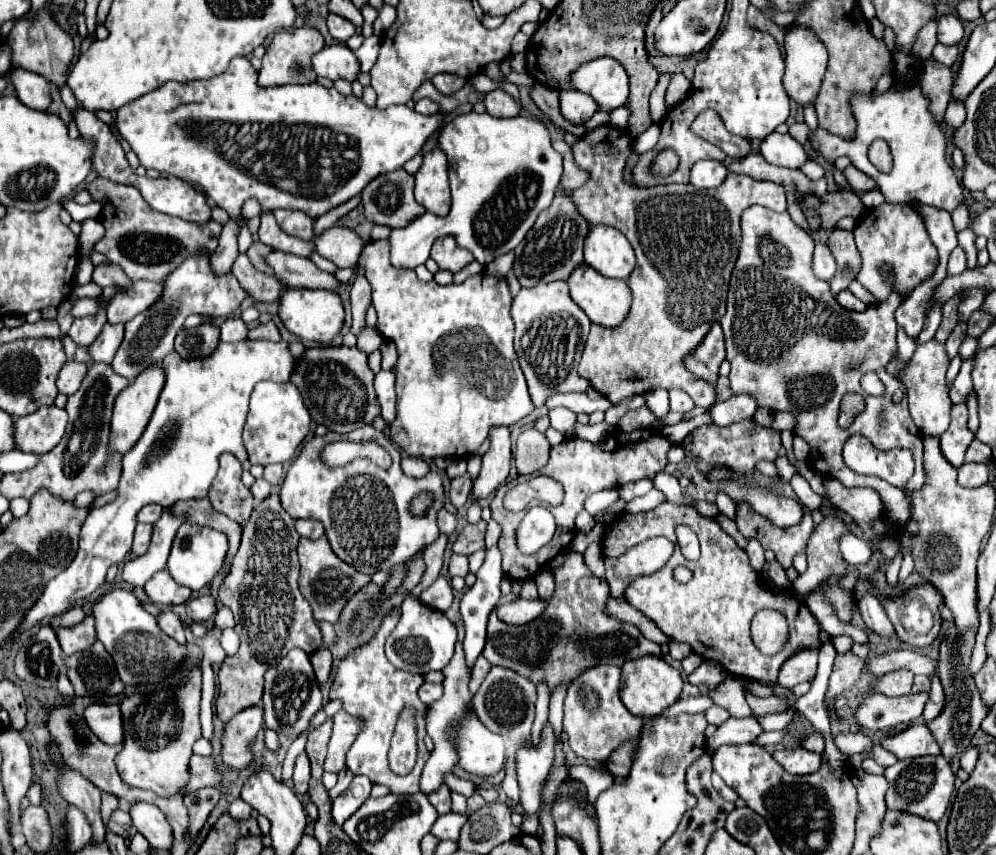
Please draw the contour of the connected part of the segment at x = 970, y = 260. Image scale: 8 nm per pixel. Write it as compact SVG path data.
M970 228L960 231L957 234L958 244L966 253L968 269L978 269L980 267L977 261L978 249L975 246L976 237Z

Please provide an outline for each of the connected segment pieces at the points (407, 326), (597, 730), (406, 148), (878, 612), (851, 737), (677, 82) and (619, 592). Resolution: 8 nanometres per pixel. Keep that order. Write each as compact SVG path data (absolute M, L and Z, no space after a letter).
M386 239L370 241L358 263L366 267L364 275L372 285L372 305L378 313L378 331L398 347L398 363L394 367L398 383L398 413L390 423L390 439L406 455L422 457L426 461L436 457L466 457L484 443L492 425L510 427L534 409L512 345L512 297L504 277L480 273L468 277L460 285L438 285L436 281L424 283L414 271L398 271L390 267L390 245Z
M592 667L574 679L574 685L570 685L564 701L564 733L568 735L570 749L576 755L606 761L622 743L640 739L644 719L638 719L626 711L624 703L620 701L620 685L622 675L618 667Z
M234 57L230 61L230 67L212 79L206 81L194 81L194 83L166 83L166 87L160 87L158 91L152 91L148 97L148 127L140 127L140 121L134 123L122 123L118 125L120 133L132 147L132 151L138 155L140 165L146 169L156 169L160 173L170 173L174 177L186 179L186 181L196 181L200 183L206 193L216 201L216 205L220 205L222 209L228 211L230 217L238 217L240 215L240 207L248 197L256 197L262 205L264 211L272 211L272 209L294 209L294 211L304 211L308 217L316 219L324 213L328 213L330 209L346 203L348 199L360 195L360 191L380 173L388 173L388 171L396 171L398 167L402 167L406 161L410 161L414 155L424 153L424 145L426 141L440 131L440 127L444 125L444 113L434 113L434 115L420 115L414 109L410 109L408 105L392 105L388 109L376 109L376 107L366 107L360 99L354 99L354 95L344 97L340 95L334 87L326 89L318 83L310 83L310 85L286 85L286 87L270 87L270 89L262 89L256 85L256 75L254 75L254 67L250 65L250 61L246 57Z
M864 595L858 601L858 609L860 609L860 615L870 631L874 631L876 635L886 637L886 639L890 639L894 635L894 627L892 627L888 615L884 613L884 607L880 605L880 601L876 597Z
M838 733L834 737L836 747L840 749L840 753L844 753L846 757L852 757L854 753L866 753L872 749L872 741L862 735L862 733Z
M676 73L672 77L672 83L670 83L668 91L666 91L666 107L668 109L676 107L686 97L688 91L690 91L690 81L682 73Z
M658 537L634 546L619 558L604 559L606 581L610 585L612 597L616 601L626 601L624 599L626 587L636 577L662 569L662 565L666 565L670 555L672 555L672 543L666 537Z

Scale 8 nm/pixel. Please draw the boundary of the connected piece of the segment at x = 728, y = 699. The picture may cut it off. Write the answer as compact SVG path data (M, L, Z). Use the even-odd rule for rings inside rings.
M726 677L726 681L722 681L710 697L714 699L714 703L725 708L732 717L756 717L746 703L746 697L742 691L742 679Z

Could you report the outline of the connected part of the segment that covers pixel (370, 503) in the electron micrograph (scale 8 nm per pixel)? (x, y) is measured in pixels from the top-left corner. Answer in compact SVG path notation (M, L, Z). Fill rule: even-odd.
M366 425L352 433L326 433L324 437L310 439L284 477L280 501L294 519L318 519L326 529L332 551L344 563L372 575L378 569L388 571L390 567L412 559L418 551L438 539L440 531L436 525L436 513L444 507L444 491L442 479L436 471L430 471L420 479L406 477L400 469L400 451L396 445L382 431ZM342 439L376 439L392 455L392 467L380 469L368 459L356 459L342 467L328 467L320 459L322 447ZM424 489L434 489L434 501L428 513L424 517L410 515L410 501Z

